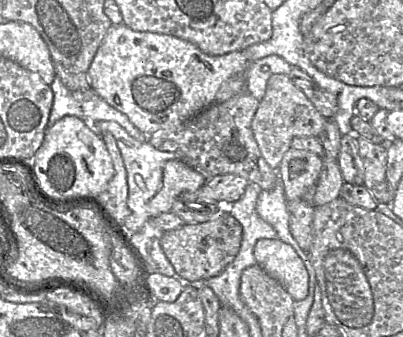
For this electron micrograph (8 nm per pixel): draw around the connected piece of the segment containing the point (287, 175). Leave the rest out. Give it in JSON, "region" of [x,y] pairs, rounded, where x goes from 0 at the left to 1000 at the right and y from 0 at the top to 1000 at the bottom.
{"region":[[[720,439],[687,501],[712,596],[752,593],[787,543],[799,469],[759,448]]]}

